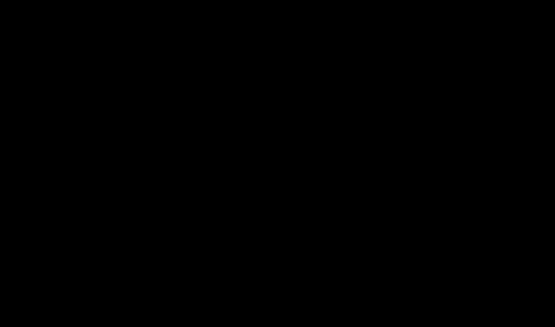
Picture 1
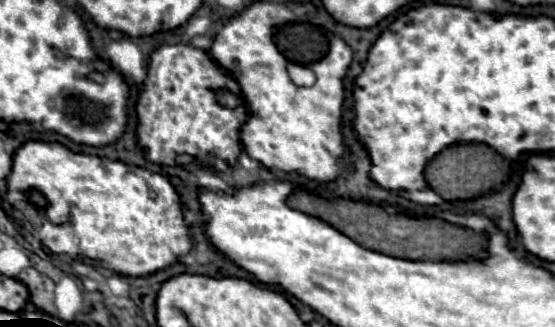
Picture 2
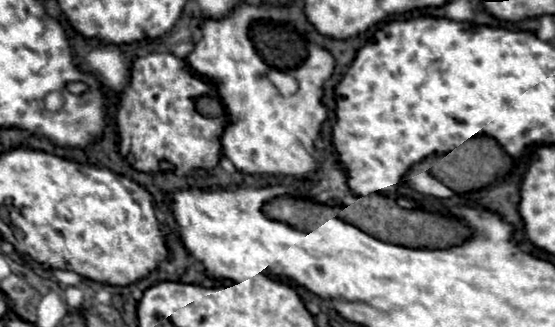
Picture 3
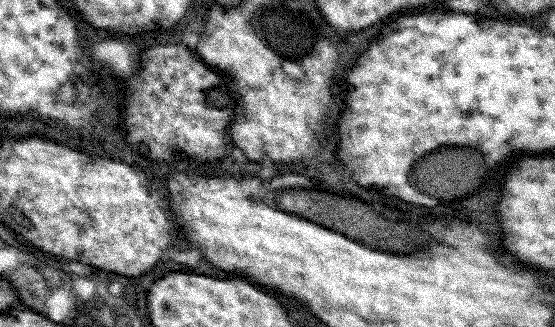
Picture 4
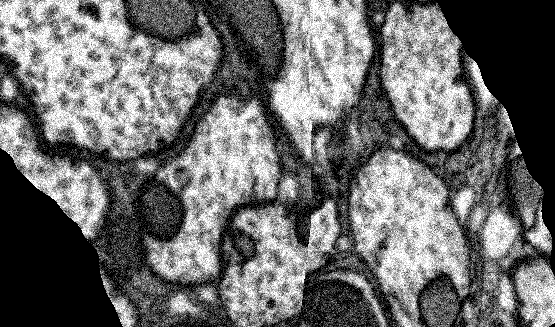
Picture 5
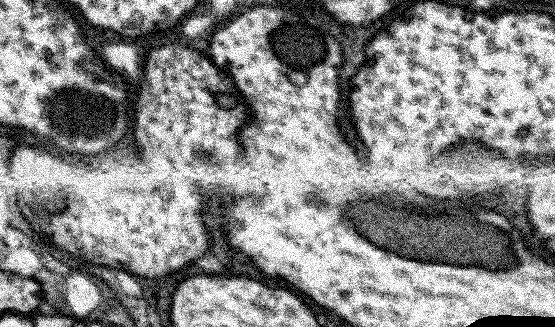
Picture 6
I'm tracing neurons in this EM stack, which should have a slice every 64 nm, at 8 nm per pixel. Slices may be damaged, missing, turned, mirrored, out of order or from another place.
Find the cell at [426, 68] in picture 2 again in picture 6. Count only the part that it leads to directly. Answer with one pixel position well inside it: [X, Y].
[522, 81]

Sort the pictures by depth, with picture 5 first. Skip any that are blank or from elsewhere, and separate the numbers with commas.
5, 6, 2, 3, 4

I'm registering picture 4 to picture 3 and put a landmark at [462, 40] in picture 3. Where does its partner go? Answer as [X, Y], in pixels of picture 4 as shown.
[475, 31]

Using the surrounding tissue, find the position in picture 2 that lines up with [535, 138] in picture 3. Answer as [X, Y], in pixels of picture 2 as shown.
[522, 147]

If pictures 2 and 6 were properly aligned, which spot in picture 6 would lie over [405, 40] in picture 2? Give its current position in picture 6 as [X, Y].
[396, 40]

